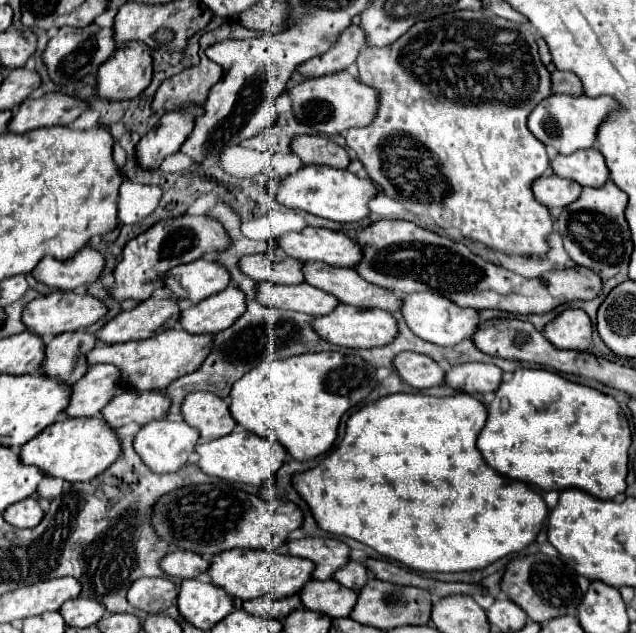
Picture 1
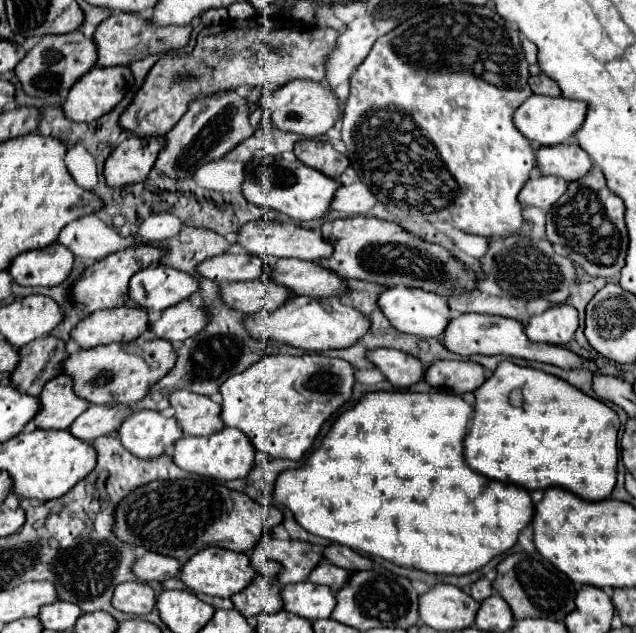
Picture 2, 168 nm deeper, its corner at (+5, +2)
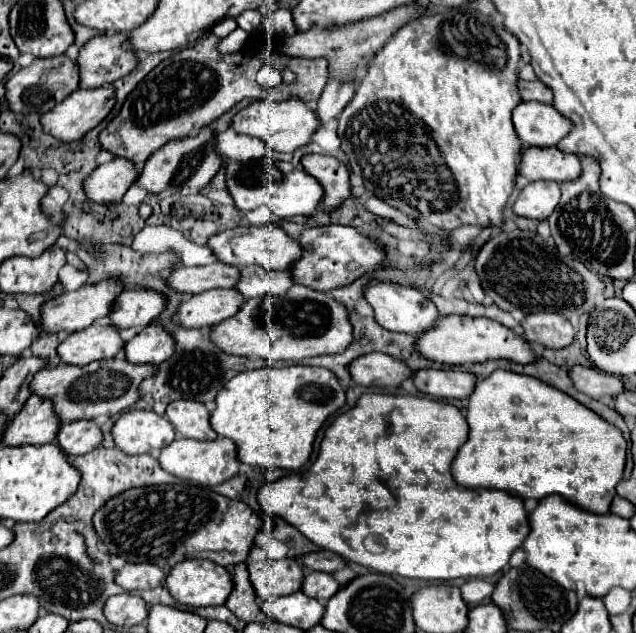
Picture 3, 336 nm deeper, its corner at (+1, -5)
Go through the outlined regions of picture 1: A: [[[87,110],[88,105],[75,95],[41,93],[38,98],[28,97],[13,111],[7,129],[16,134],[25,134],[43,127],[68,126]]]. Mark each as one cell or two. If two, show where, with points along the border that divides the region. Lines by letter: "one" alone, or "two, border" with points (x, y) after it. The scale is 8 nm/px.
A: one

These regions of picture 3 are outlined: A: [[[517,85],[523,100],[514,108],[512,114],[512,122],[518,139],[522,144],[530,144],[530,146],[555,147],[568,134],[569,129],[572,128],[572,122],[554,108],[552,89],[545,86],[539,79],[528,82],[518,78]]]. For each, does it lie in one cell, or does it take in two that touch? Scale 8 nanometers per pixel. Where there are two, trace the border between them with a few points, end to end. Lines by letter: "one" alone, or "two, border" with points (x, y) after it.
A: two, border (523, 101), (537, 100), (552, 105)

